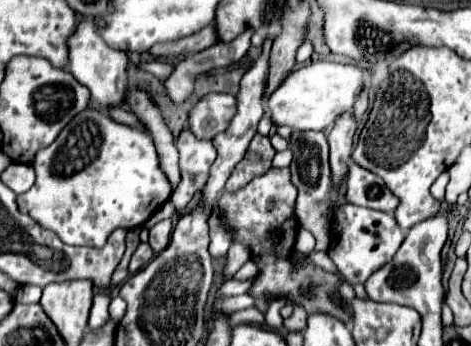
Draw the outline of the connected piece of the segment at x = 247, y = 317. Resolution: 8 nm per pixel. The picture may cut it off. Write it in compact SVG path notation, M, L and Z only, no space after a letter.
M255 307L235 311L229 315L229 324L238 325L240 323L253 323L262 325L265 323L264 315Z

